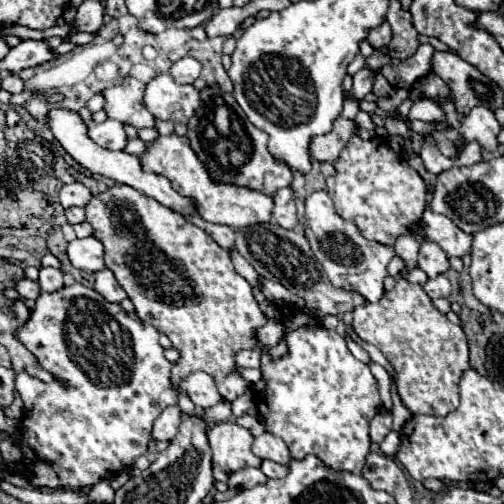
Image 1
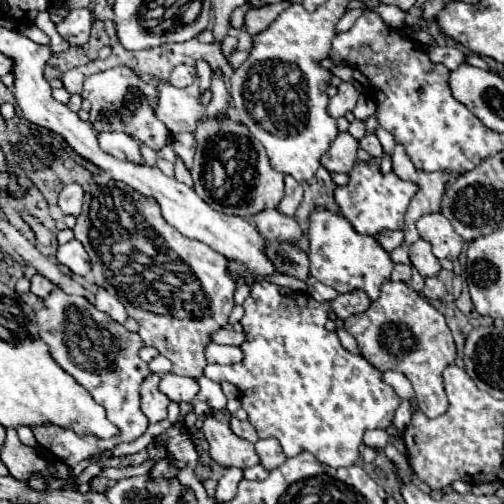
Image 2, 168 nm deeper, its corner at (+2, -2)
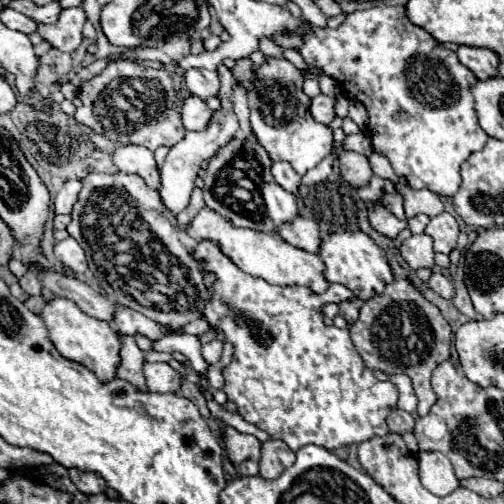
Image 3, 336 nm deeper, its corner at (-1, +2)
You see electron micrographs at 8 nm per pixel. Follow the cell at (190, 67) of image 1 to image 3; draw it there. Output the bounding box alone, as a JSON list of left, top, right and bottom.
[186,69,220,101]

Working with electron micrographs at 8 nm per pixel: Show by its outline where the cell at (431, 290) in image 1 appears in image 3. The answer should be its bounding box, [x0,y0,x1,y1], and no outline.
[428,273,454,299]

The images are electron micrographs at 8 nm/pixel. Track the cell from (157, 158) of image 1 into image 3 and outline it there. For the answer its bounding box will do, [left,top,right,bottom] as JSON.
[278,217,322,253]

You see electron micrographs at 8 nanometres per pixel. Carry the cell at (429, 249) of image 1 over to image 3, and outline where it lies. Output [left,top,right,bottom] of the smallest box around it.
[400,233,434,269]

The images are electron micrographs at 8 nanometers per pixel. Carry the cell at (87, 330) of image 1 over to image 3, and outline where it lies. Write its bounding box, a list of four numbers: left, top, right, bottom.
[42,297,120,381]

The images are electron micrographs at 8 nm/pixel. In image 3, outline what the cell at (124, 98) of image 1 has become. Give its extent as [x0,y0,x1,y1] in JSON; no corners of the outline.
[74,61,186,151]

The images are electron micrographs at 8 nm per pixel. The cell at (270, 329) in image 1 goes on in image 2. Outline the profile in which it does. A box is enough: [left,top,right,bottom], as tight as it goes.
[213,329,245,345]

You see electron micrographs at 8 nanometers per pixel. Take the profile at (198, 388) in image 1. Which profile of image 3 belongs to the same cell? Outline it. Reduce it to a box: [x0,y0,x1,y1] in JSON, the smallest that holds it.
[144,363,182,393]

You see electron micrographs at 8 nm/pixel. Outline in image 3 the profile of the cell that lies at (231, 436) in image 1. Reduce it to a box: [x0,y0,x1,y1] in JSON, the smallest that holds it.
[224,427,262,465]

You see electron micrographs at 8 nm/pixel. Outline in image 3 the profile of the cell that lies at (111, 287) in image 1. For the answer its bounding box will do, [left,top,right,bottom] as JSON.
[114,307,174,341]

